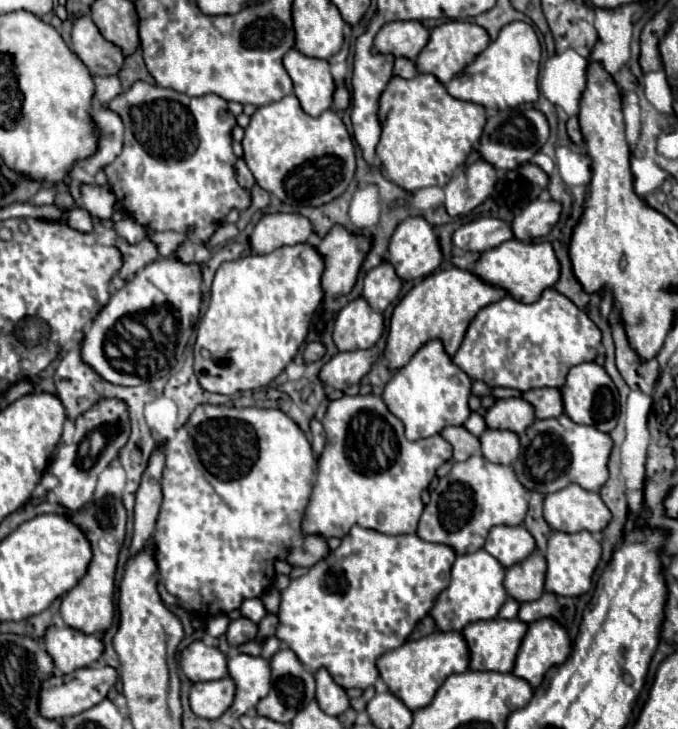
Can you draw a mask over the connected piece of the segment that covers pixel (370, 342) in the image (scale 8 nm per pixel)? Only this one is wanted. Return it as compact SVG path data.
M359 297L341 309L335 321L333 343L341 353L371 349L381 337L383 329L383 315L373 311L367 301Z

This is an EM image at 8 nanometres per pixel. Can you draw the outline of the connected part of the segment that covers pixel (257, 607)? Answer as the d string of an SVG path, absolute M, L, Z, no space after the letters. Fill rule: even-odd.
M247 599L247 603L243 603L243 607L241 607L241 615L253 623L259 623L267 615L267 611L265 611L261 599Z

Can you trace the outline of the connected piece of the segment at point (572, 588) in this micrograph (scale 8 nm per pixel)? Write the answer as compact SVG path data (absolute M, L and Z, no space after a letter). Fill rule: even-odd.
M555 531L547 543L547 575L545 575L545 591L565 597L579 597L591 589L591 577L601 559L601 545L589 531L579 533L561 533Z

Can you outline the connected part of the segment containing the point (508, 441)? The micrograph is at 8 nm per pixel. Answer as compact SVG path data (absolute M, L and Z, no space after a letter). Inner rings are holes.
M487 429L481 437L481 453L487 461L499 465L511 465L515 455L519 455L519 435L511 431L491 431Z

